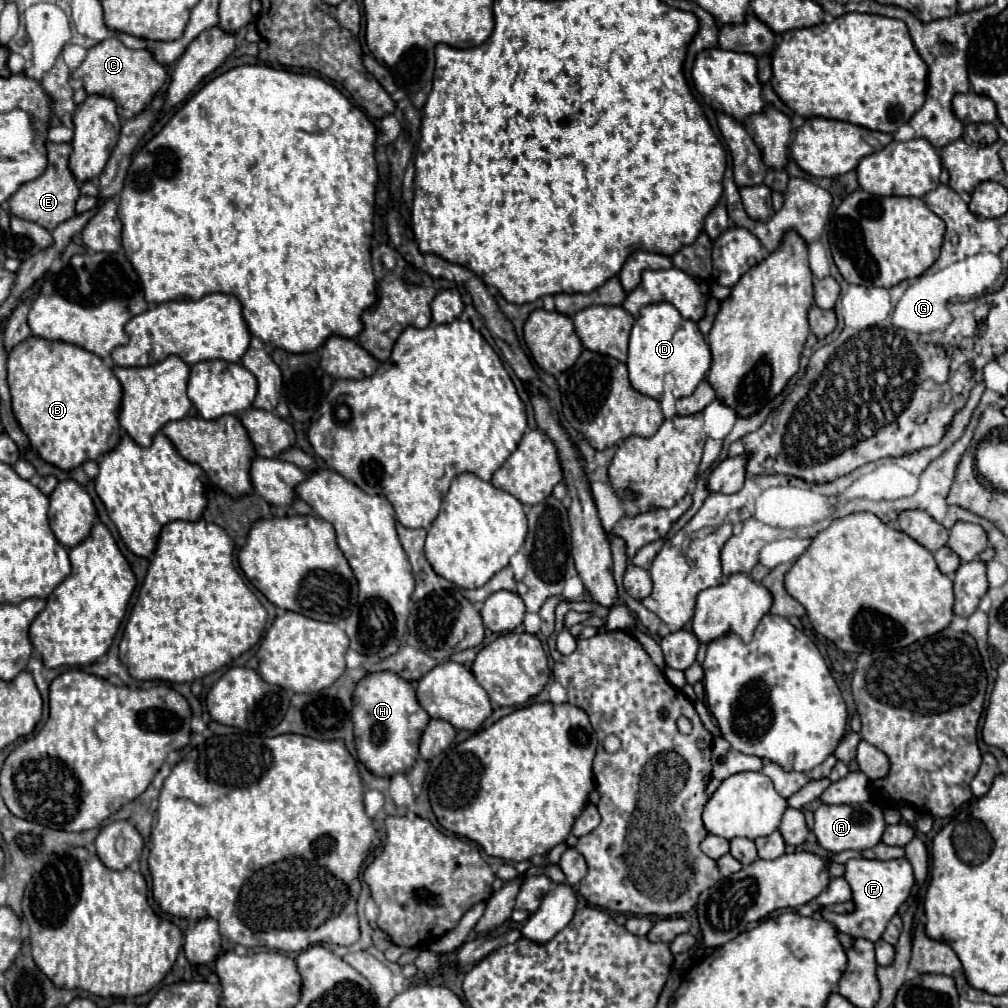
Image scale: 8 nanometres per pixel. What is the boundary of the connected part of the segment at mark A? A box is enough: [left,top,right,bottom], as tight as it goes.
[814,803,886,853]

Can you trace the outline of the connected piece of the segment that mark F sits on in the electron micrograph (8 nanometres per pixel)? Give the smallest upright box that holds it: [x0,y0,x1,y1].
[824,859,914,943]

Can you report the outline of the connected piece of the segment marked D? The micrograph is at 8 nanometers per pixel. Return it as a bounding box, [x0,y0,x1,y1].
[628,301,712,399]

